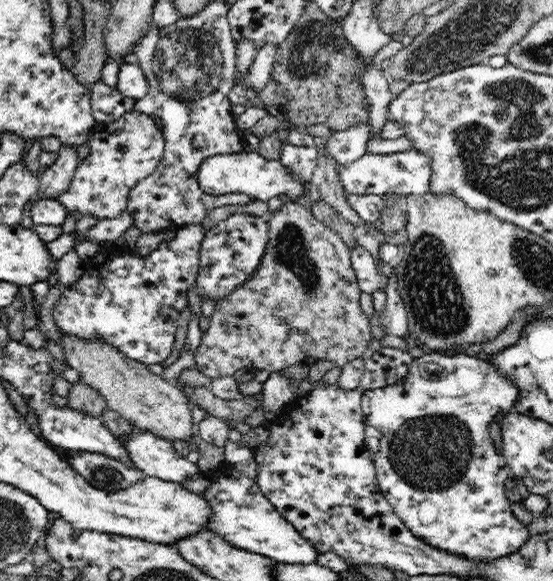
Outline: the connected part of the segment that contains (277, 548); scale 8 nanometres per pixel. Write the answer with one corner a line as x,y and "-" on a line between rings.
224,465
217,470
202,473
210,479
210,485
202,496
211,504
214,520
211,532
223,537
230,545
259,553
282,564
314,564
320,553
310,541
304,539
296,528
282,517
282,514
260,491
256,480
242,473
232,465

